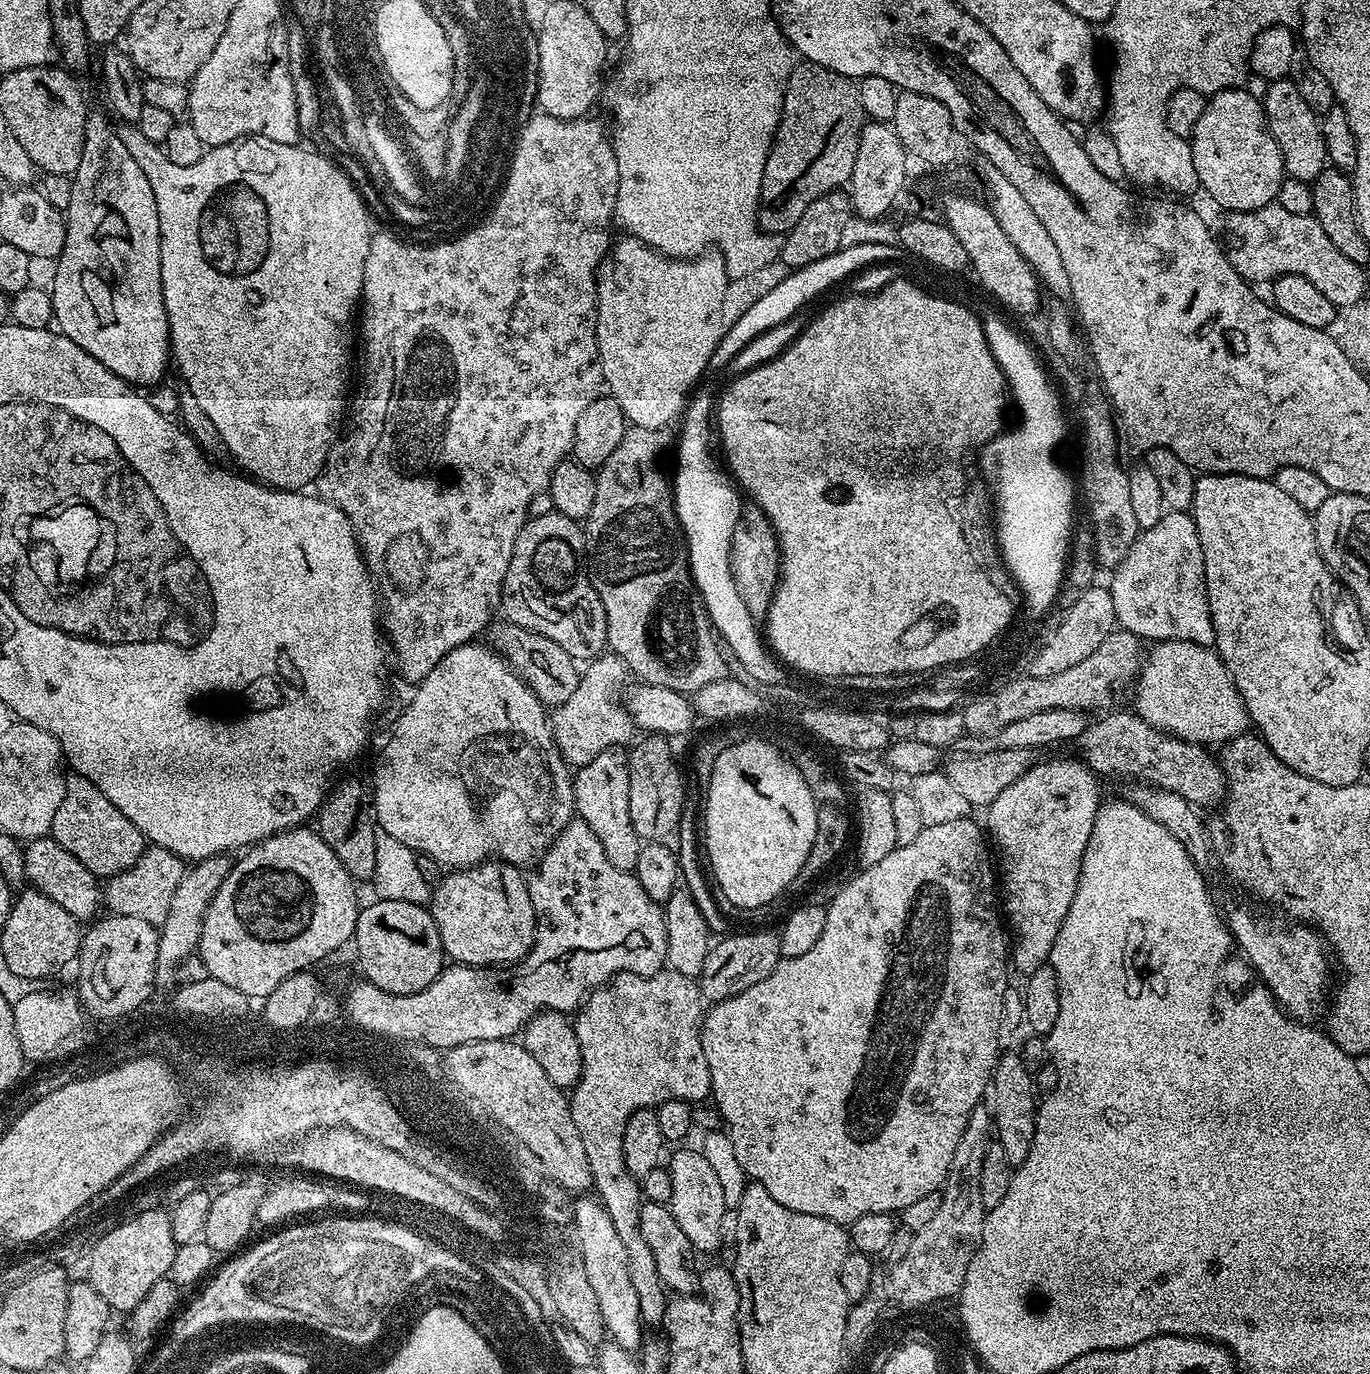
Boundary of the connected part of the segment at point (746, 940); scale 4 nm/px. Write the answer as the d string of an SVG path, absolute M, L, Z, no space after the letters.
M772 930L756 931L760 932L740 932L737 936L728 936L725 940L717 939L713 943L698 977L705 1001L715 1002L742 994L742 990L750 990L750 986L762 982L762 978L766 978L776 969L782 959L779 935Z

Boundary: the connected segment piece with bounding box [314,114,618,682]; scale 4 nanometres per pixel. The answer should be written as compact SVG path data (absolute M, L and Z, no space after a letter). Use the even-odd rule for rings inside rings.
M535 115L525 122L524 129L519 129L516 172L512 172L512 184L508 184L508 192L504 192L504 200L500 200L500 208L496 208L496 216L492 216L492 224L488 224L488 228L472 232L468 240L459 240L444 252L437 247L427 248L420 242L399 240L388 232L377 231L373 235L366 254L362 311L358 316L360 381L354 384L356 397L350 400L346 431L337 439L328 456L328 463L314 481L320 499L338 506L338 510L342 510L342 514L346 514L352 523L364 562L373 577L390 575L396 564L396 556L404 560L404 588L389 590L388 618L384 620L384 628L390 641L394 668L396 664L397 670L411 682L424 680L426 674L430 674L430 670L434 670L434 666L438 666L438 662L450 654L450 650L475 641L479 637L476 635L493 623L492 611L500 608L500 591L514 554L514 542L524 523L530 519L528 507L539 492L541 495L547 489L554 466L569 459L578 417L602 392L596 337L596 274L600 261L610 251L610 241L613 239L618 162L614 158L609 129L603 128L593 118L559 120L553 116ZM459 600L460 620L440 620L447 612L455 610Z

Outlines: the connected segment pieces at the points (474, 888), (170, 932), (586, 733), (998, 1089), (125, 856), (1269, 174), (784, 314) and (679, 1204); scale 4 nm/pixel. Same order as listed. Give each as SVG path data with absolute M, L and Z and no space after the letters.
M493 858L474 868L449 871L435 885L430 911L449 961L486 968L524 959L536 940L536 915L528 893L529 881L520 872L517 865Z
M228 854L212 856L208 860L197 860L185 871L182 882L178 882L178 890L174 890L174 898L170 901L170 914L166 914L164 923L158 928L160 941L156 963L157 985L175 985L182 961L199 949L208 904L214 898L218 886L226 882L226 874L230 874L233 863L233 857Z
M611 654L601 655L583 669L574 698L569 698L551 709L552 738L570 766L590 762L607 748L633 743L633 721L627 707L622 703L622 694L620 698L620 687L627 680L630 680L630 673L620 659Z
M1001 1053L999 1059L996 1060L990 1090L992 1095L994 1094L995 1106L992 1106L992 1113L997 1143L1002 1146L1009 1164L1019 1166L1029 1154L1030 1146L1033 1145L1038 1107L1033 1073L1019 1053Z
M68 774L64 777L64 785L66 794L62 794L62 806L58 806L58 811L54 814L51 839L70 850L70 854L74 854L74 858L78 858L78 862L82 862L82 866L86 866L86 870L90 870L97 878L116 876L119 872L132 868L146 847L138 826L134 826L134 822L130 822L130 818L126 818L126 814L122 814L122 810L118 810L118 806L114 806L114 802L110 802L110 798L106 798L106 794L102 794L102 790L98 790L98 786L90 782L90 778Z
M1242 86L1213 92L1207 97L1202 118L1198 118L1198 126L1194 126L1190 137L1190 154L1194 158L1194 170L1198 170L1201 189L1205 193L1208 191L1222 207L1228 208L1229 213L1253 212L1273 203L1286 178L1282 154L1268 129L1264 105L1258 98L1252 98Z
M862 242L860 244L850 244L842 246L834 254L826 255L809 265L795 268L789 271L780 282L760 295L732 324L725 329L723 338L710 356L709 369L713 371L720 368L727 369L733 358L741 352L752 339L758 334L765 333L776 325L789 320L792 316L802 312L802 308L810 303L814 298L830 289L832 286L848 279L855 274L873 265L893 262L902 252L895 245L876 244L874 242Z
M695 1147L674 1153L672 1161L667 1161L666 1167L670 1174L670 1184L674 1186L670 1205L674 1220L678 1226L682 1226L682 1231L686 1233L686 1238L690 1238L697 1253L718 1251L724 1240L724 1215L729 1215L730 1209L723 1198L721 1183L718 1182L713 1167Z

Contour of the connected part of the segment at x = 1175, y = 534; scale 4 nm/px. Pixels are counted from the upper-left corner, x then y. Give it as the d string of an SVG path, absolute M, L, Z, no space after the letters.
M1165 511L1156 526L1143 529L1130 550L1111 573L1110 591L1114 600L1117 625L1123 631L1140 637L1144 642L1181 640L1195 644L1215 645L1216 635L1206 594L1206 574L1202 558L1202 542L1198 538L1196 523L1188 512Z

